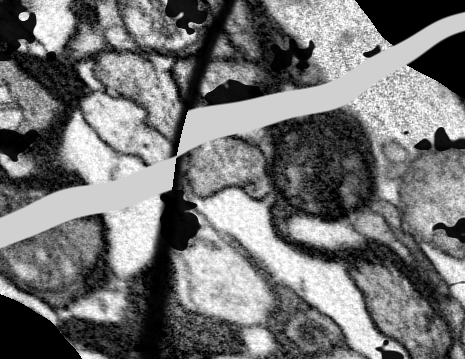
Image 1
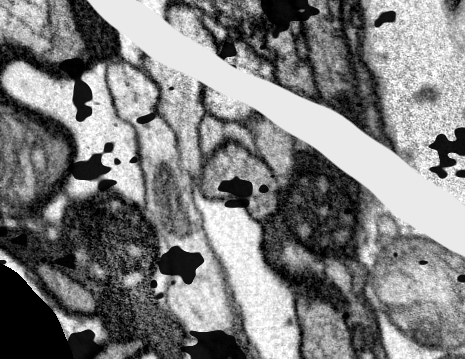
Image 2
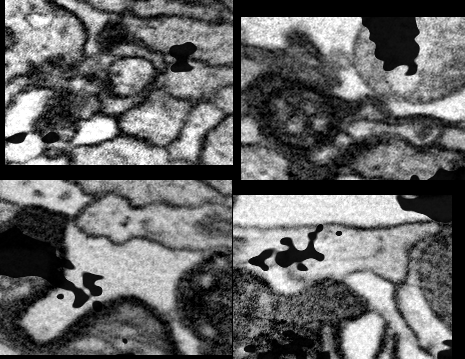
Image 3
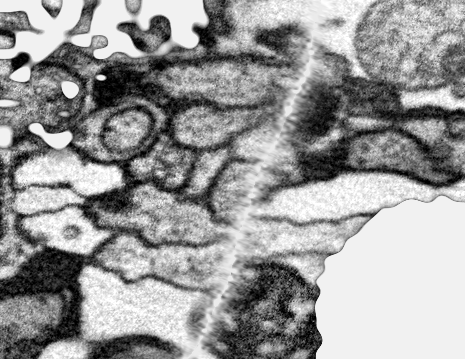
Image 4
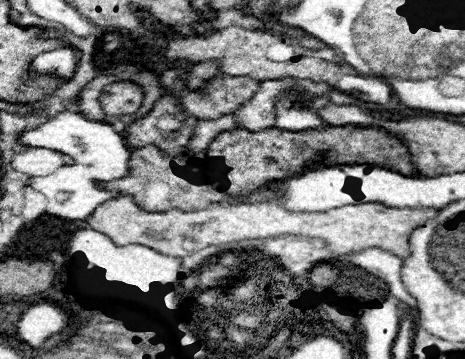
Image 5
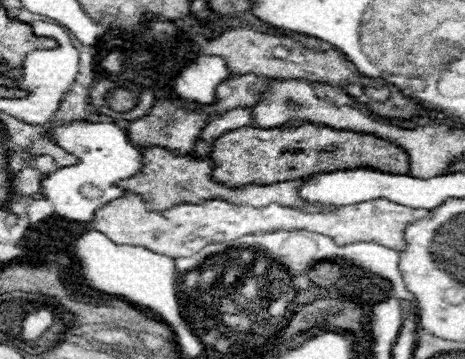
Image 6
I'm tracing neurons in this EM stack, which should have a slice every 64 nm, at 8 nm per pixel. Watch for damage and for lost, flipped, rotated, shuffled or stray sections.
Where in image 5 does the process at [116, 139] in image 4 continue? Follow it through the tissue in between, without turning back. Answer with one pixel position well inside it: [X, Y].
[121, 99]

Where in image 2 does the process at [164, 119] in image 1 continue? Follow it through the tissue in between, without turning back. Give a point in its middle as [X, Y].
[177, 79]

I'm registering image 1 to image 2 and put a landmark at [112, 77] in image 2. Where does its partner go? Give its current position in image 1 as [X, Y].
[94, 116]

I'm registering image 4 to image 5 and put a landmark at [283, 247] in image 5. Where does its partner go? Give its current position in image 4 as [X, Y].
[300, 258]

